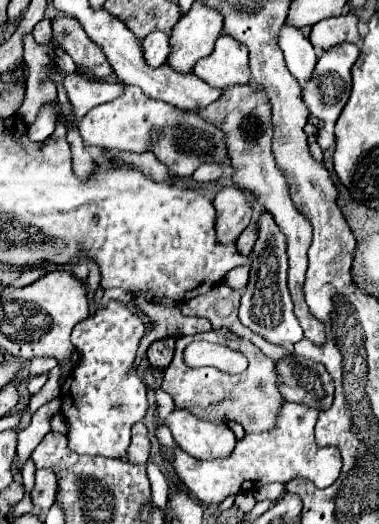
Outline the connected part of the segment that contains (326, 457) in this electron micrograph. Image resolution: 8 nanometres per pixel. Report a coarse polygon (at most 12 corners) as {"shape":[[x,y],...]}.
{"shape":[[281,408],[273,432],[247,434],[233,456],[203,462],[177,448],[175,470],[201,502],[341,470],[317,448],[317,410]]}

